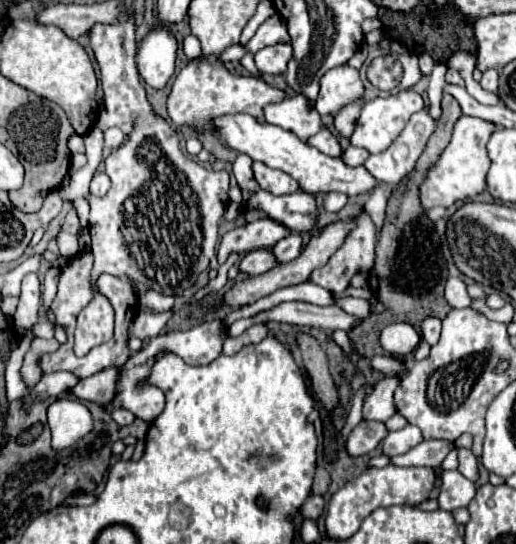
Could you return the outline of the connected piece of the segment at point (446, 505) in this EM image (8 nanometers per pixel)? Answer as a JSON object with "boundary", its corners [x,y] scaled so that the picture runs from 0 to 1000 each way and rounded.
{"boundary":[[[888,864],[868,868],[864,882],[868,886],[860,886],[860,871],[857,871],[857,901],[849,912],[849,926],[857,938],[895,934],[919,915],[919,908],[922,908],[919,886],[903,886]]]}

